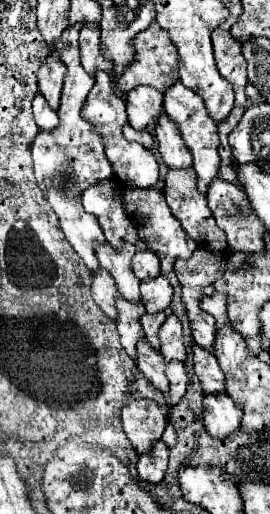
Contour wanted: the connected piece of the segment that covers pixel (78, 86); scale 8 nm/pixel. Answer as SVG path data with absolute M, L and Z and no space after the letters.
M69 26L59 42L55 42L55 48L59 50L59 56L63 64L67 66L67 76L65 76L65 86L63 86L63 96L61 96L61 108L59 108L59 126L53 132L39 132L35 142L33 142L33 164L35 164L35 178L37 184L41 186L43 192L47 192L45 180L53 180L53 186L59 186L69 198L79 198L85 188L93 186L97 180L109 178L111 176L111 164L107 162L105 156L105 144L95 126L91 126L89 120L83 118L81 110L85 104L87 94L93 88L93 76L87 74L81 68L79 62L79 30L81 26Z

